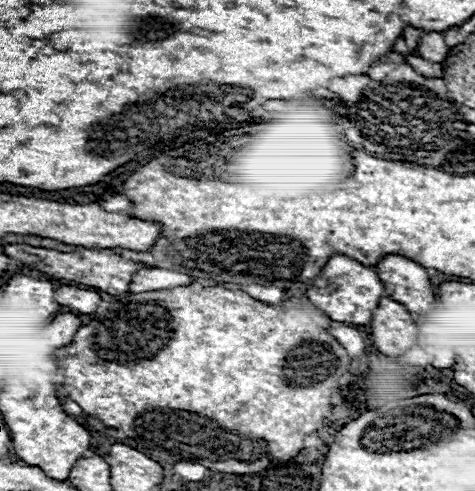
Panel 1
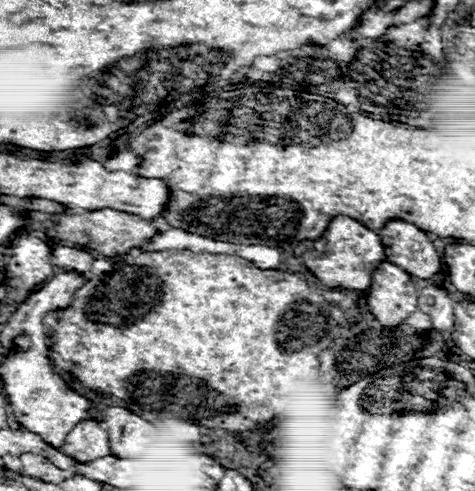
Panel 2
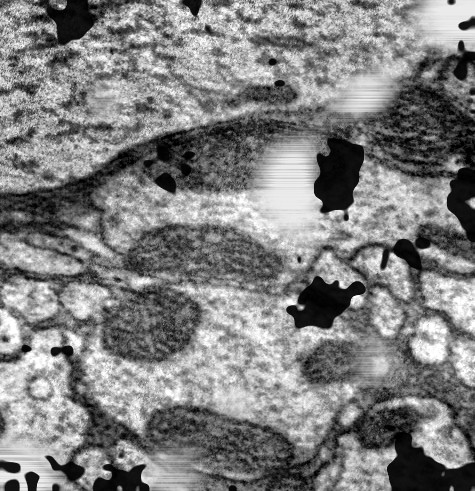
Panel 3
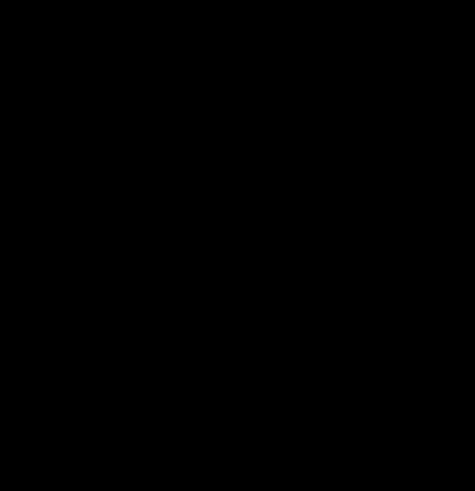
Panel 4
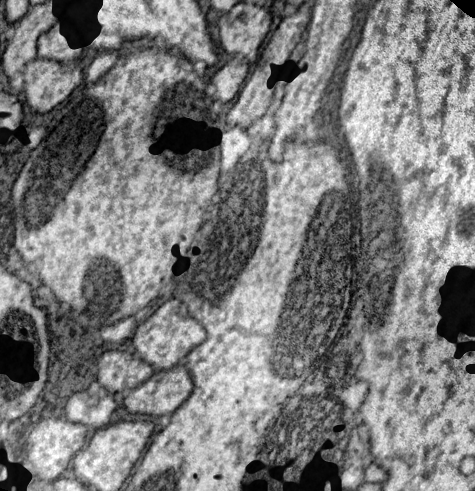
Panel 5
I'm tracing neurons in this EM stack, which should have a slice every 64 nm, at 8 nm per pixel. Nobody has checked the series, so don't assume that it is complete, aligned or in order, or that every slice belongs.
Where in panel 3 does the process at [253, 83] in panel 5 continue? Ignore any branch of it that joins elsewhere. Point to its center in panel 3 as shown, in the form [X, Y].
[3, 250]

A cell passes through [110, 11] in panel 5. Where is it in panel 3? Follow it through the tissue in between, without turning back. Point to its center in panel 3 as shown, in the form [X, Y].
[42, 423]

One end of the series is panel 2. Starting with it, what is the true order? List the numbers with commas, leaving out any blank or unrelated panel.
2, 1, 5, 3

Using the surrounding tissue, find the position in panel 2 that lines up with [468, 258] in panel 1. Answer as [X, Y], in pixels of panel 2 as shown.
[464, 219]

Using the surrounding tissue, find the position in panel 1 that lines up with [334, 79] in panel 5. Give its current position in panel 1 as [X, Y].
[51, 199]

